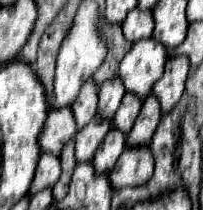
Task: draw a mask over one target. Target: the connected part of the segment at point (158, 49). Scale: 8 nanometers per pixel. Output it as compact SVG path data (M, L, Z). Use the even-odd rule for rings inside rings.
M155 39L133 43L119 63L119 77L125 85L125 91L145 99L151 93L153 83L163 75L165 61L167 49Z

